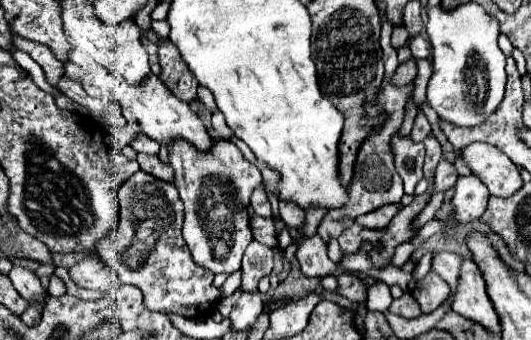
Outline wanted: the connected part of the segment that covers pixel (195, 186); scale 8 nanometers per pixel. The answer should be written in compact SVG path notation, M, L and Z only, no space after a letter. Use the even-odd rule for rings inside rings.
M214 141L214 155L198 155L194 147L186 147L186 143L172 143L170 165L176 175L176 189L180 199L184 201L184 227L182 237L194 257L194 263L212 271L232 275L240 269L240 261L244 249L252 241L252 231L248 225L248 201L252 191L262 183L262 175L256 165L246 161L240 149L228 141ZM242 159L242 161L240 161ZM210 187L218 187L222 191L222 199L226 199L226 211L210 199ZM222 241L222 251L216 247Z

